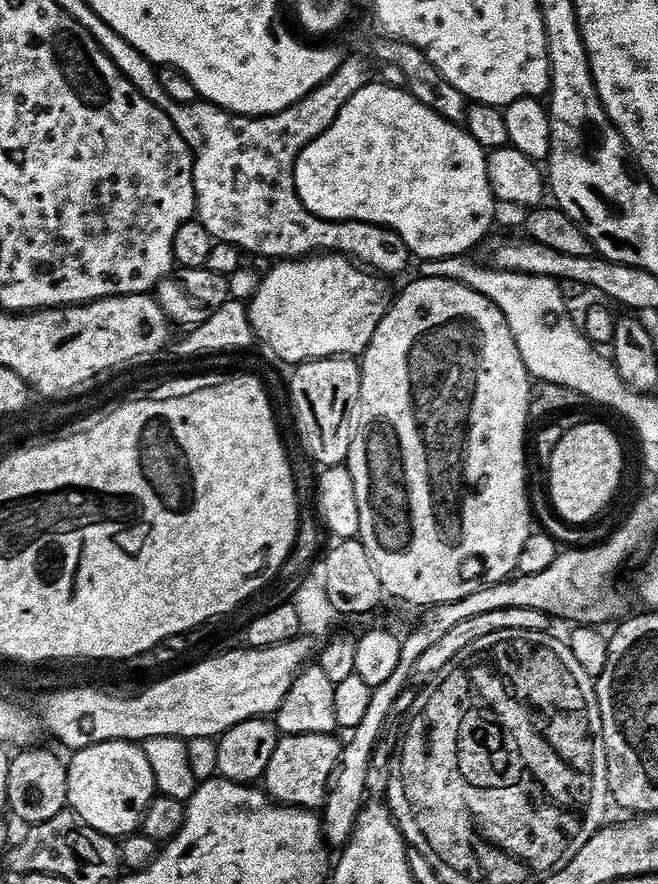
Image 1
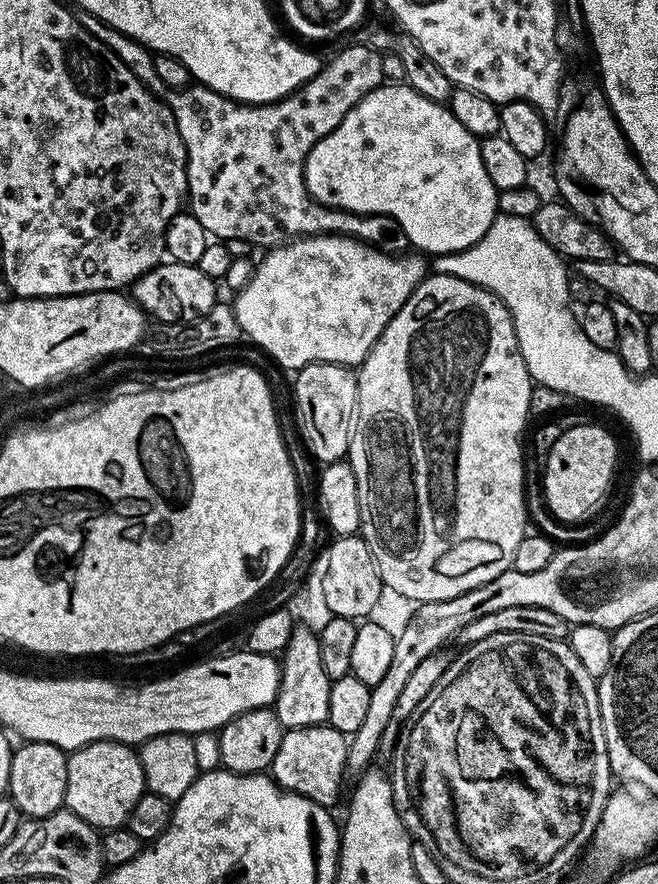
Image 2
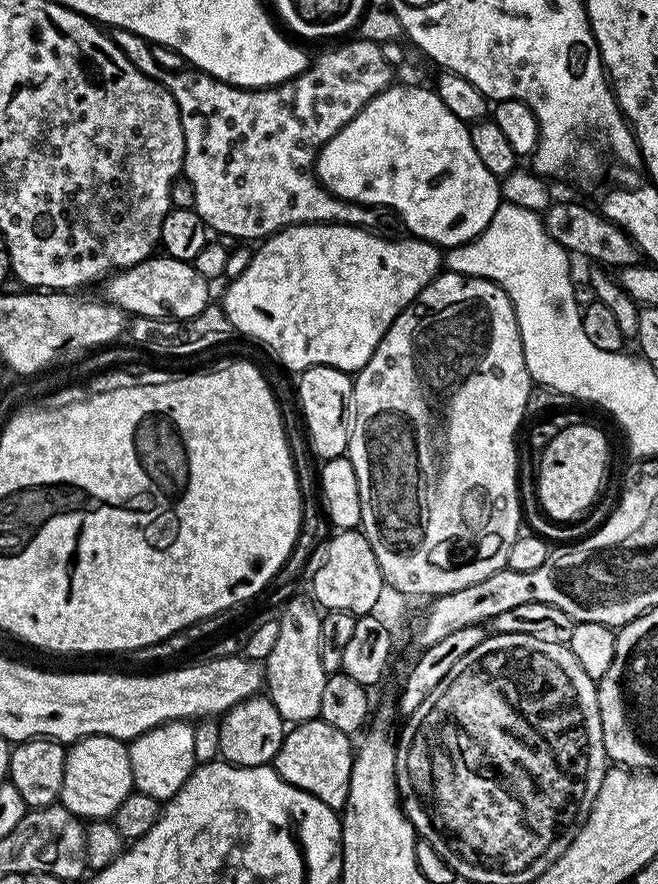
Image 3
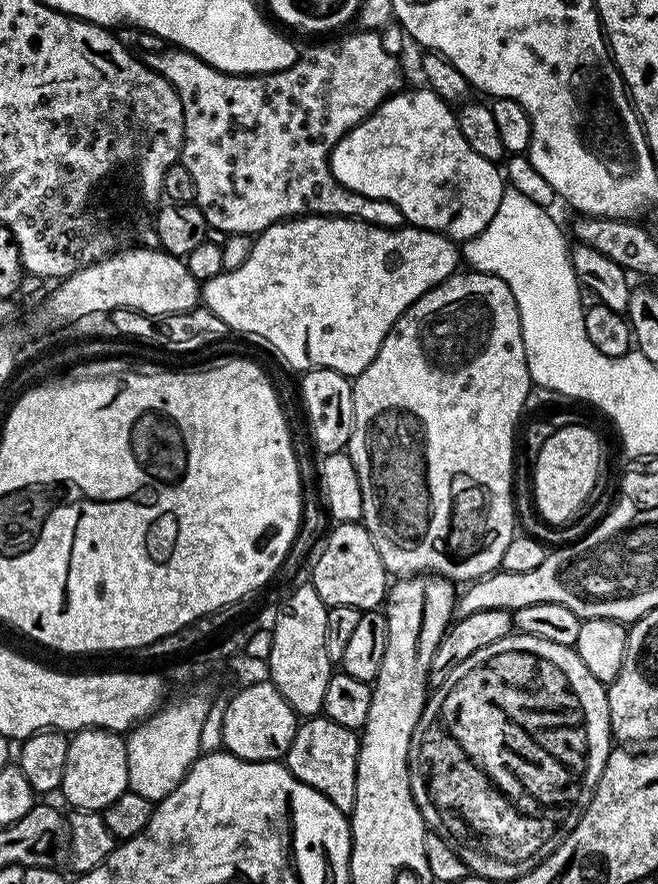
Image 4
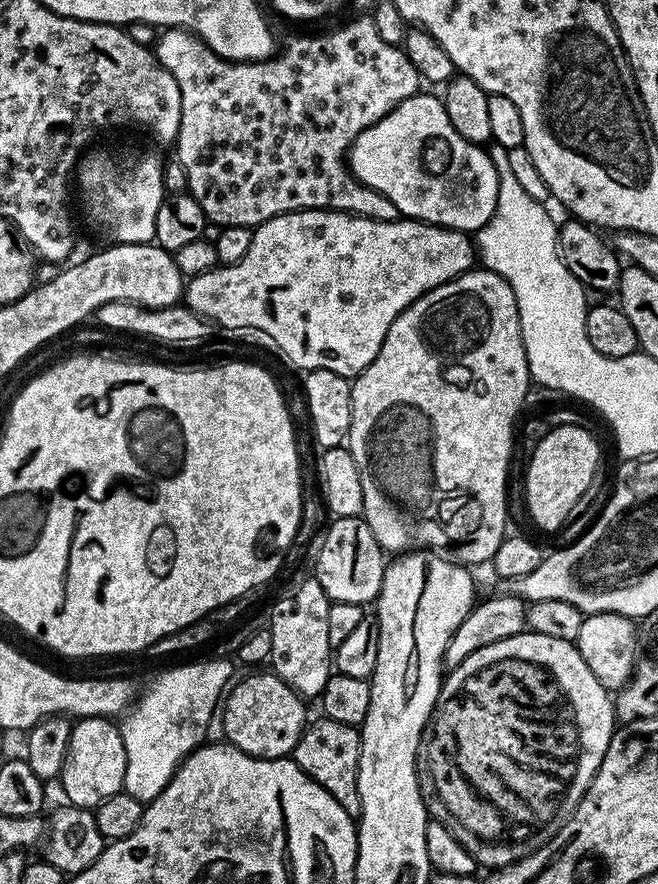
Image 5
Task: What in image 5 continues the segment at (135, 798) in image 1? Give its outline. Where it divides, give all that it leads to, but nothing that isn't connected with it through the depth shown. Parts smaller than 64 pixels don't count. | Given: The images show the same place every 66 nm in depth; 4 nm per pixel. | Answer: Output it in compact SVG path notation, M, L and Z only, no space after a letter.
M86 716L77 719L72 726L70 746L66 746L66 758L58 777L64 787L63 799L80 808L95 810L110 794L121 791L126 774L126 746L122 742L120 724L103 716Z

